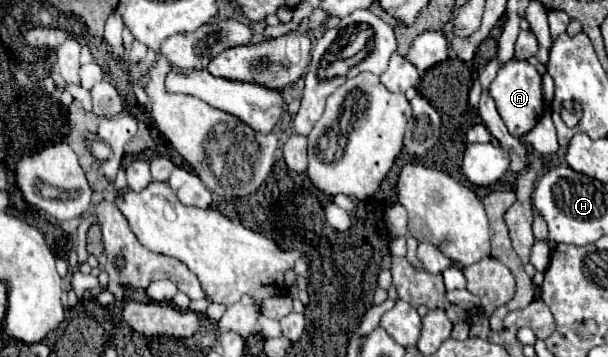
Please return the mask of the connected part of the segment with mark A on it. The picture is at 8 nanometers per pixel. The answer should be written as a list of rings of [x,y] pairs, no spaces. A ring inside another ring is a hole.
[[[511,60],[505,66],[499,68],[497,78],[493,80],[491,88],[489,88],[495,104],[497,104],[497,112],[503,118],[509,134],[513,134],[515,138],[527,134],[541,118],[543,114],[543,94],[541,94],[541,74],[537,72],[535,66],[531,66],[525,60]]]

